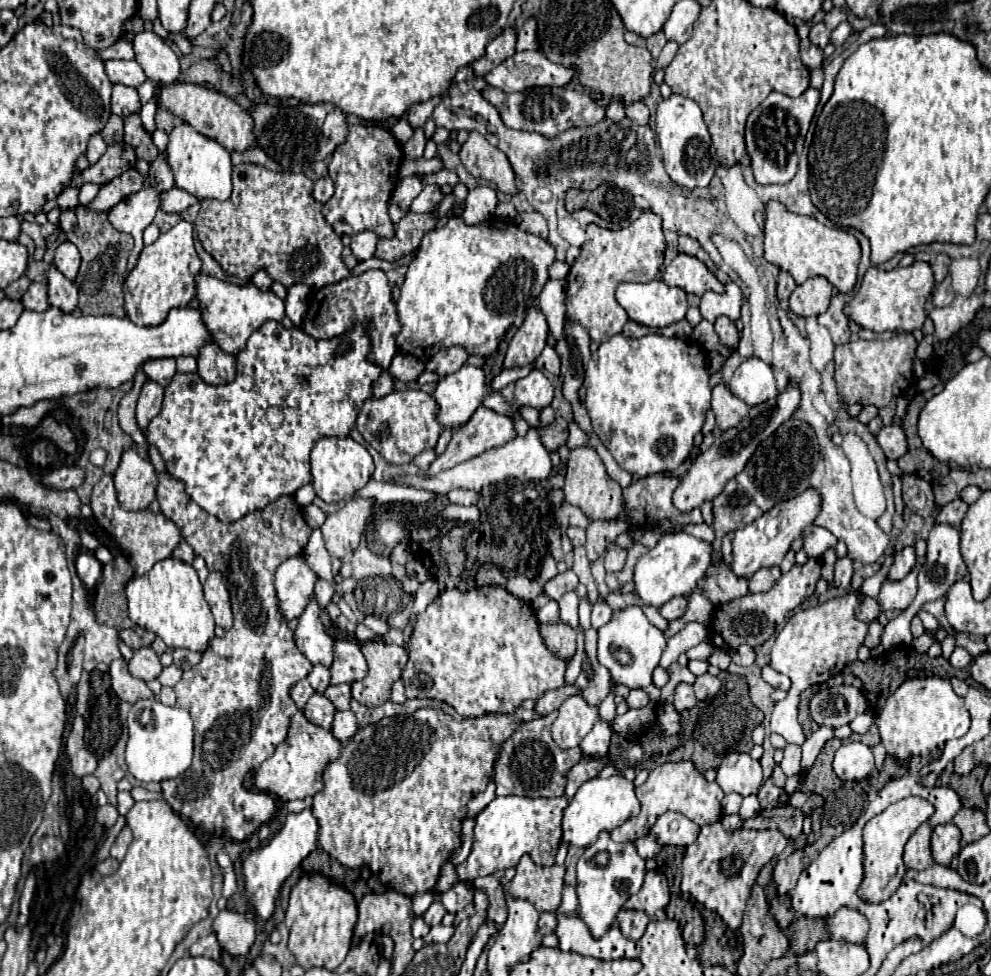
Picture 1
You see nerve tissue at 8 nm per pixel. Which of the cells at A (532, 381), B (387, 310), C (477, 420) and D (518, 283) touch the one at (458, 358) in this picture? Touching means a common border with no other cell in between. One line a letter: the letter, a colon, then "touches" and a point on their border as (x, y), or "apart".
A: apart
B: apart
C: apart
D: touches (450, 346)

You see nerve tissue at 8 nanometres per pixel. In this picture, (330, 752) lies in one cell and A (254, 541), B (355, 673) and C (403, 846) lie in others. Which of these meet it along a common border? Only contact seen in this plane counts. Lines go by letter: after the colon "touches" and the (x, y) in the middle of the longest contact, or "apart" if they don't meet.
A: touches (280, 742)
B: apart
C: touches (323, 771)

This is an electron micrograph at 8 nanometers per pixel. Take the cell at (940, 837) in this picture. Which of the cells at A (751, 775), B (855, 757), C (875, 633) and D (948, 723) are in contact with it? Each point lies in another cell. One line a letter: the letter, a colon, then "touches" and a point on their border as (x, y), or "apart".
A: apart
B: apart
C: apart
D: apart

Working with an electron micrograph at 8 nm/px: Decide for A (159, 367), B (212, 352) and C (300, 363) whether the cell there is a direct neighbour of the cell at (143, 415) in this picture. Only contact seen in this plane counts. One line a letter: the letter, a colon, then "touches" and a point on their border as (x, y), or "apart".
A: touches (156, 382)
B: apart
C: touches (156, 414)

